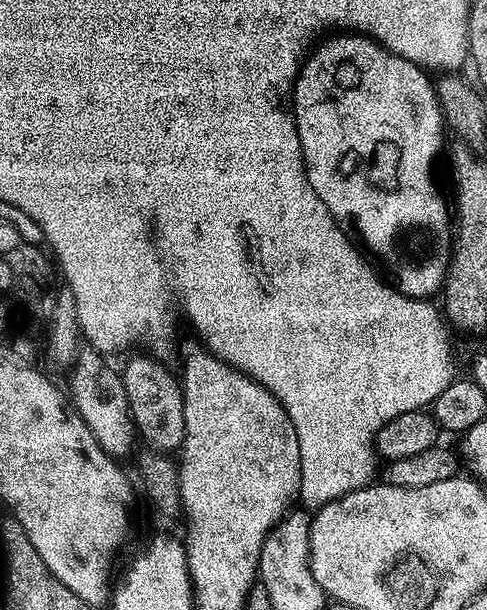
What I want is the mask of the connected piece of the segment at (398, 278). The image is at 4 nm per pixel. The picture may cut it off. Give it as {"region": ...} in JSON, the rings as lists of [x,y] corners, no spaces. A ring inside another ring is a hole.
{"region":[[[336,33],[325,38],[304,60],[300,72],[296,75],[296,81],[292,84],[290,111],[294,116],[294,134],[298,144],[298,155],[302,160],[302,166],[308,178],[311,194],[315,198],[316,195],[320,198],[317,199],[319,206],[328,209],[333,220],[345,221],[344,219],[349,219],[356,226],[356,231],[360,234],[361,240],[359,239],[359,242],[362,247],[362,242],[364,242],[365,248],[363,247],[363,250],[373,260],[380,259],[381,265],[384,266],[385,272],[383,271],[383,274],[386,276],[387,282],[395,287],[397,291],[401,291],[409,299],[428,299],[432,297],[435,291],[437,294],[444,286],[444,274],[448,272],[448,262],[452,260],[454,219],[450,214],[449,200],[447,203],[440,196],[440,191],[436,188],[435,181],[432,180],[432,166],[435,165],[436,154],[439,153],[440,146],[444,143],[446,124],[444,115],[440,112],[440,102],[436,99],[436,88],[429,72],[425,71],[423,67],[406,61],[404,55],[390,53],[386,48],[381,47],[376,40],[369,39],[367,35]]]}

